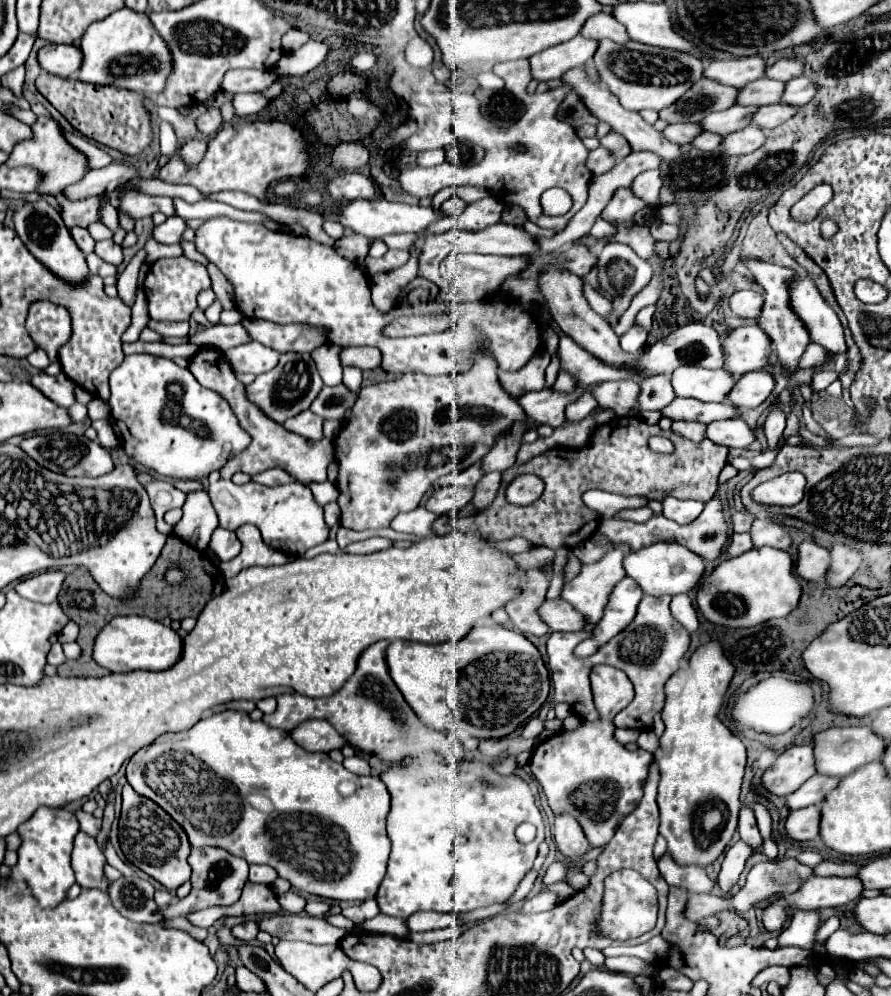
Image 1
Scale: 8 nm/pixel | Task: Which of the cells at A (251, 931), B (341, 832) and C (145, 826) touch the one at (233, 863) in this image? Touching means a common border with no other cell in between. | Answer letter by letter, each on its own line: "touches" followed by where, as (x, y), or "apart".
A: apart
B: touches (224, 850)
C: touches (190, 864)

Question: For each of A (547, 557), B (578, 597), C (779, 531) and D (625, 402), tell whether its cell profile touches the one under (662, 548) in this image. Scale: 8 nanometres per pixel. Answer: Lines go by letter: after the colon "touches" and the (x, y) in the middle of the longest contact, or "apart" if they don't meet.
A: apart
B: touches (623, 565)
C: apart
D: apart

